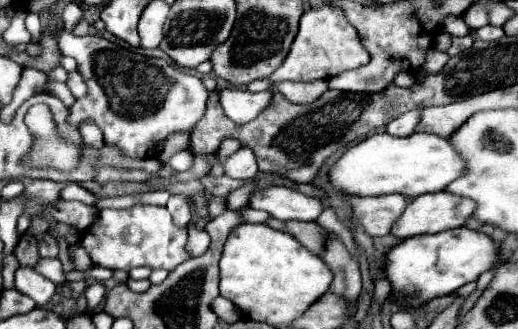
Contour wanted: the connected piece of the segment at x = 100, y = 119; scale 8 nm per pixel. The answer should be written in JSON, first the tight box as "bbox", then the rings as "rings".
{"bbox":[57,29,209,157],"rings":[[[63,29],[57,41],[59,51],[77,61],[77,71],[87,85],[85,97],[71,105],[67,125],[77,129],[85,121],[95,123],[103,131],[103,141],[123,149],[125,157],[155,157],[155,149],[167,133],[191,131],[203,117],[209,91],[199,77],[173,67],[169,61],[123,49],[101,35],[77,37]]]}

